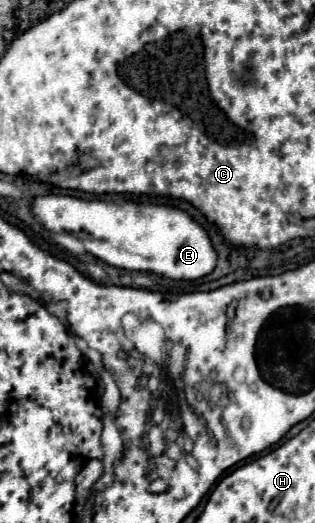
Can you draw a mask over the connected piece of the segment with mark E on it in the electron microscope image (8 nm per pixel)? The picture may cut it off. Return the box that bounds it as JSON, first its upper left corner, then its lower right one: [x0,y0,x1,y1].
[30,195,216,281]

